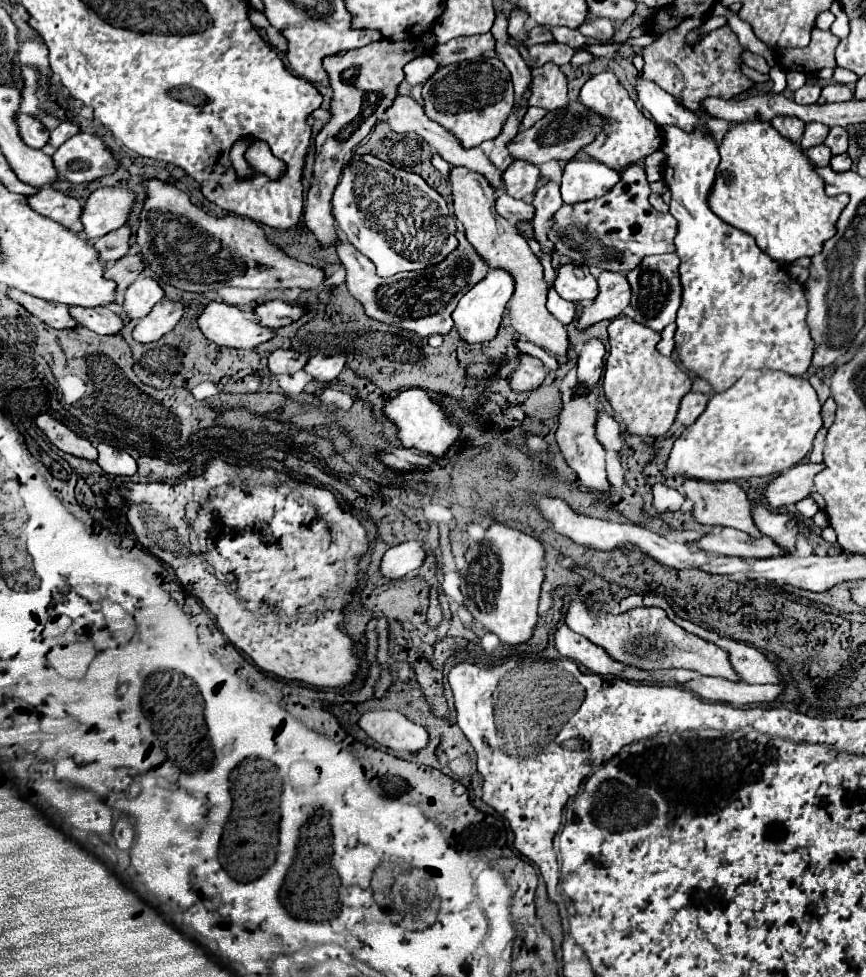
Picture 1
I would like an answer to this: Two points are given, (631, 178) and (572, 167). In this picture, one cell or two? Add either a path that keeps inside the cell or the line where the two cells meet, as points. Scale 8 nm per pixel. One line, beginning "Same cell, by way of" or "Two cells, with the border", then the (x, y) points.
Two cells, with the border (562, 204), (581, 203), (602, 198), (620, 182), (619, 172)

